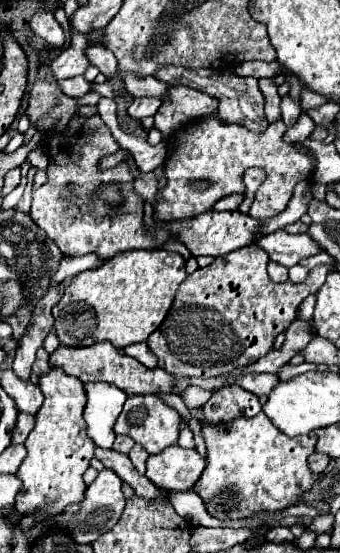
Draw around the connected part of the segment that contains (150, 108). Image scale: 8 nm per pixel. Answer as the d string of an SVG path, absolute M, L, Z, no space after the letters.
M154 97L135 98L128 108L128 114L136 120L141 120L145 116L155 116L159 106L161 100L155 100Z

